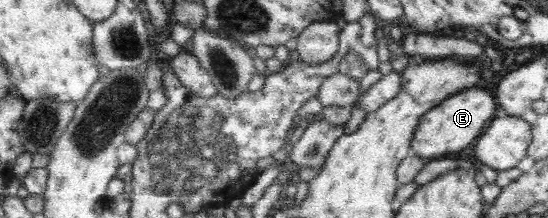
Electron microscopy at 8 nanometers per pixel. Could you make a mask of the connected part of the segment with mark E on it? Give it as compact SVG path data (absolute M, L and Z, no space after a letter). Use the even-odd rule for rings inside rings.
M475 86L461 90L447 98L447 103L439 102L431 111L426 111L427 115L423 114L423 123L419 123L419 131L414 131L415 143L410 143L410 151L425 161L461 151L480 135L486 127L485 121L493 117L493 111L495 101L489 91Z

